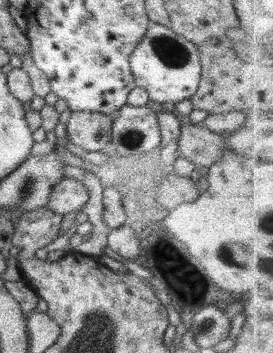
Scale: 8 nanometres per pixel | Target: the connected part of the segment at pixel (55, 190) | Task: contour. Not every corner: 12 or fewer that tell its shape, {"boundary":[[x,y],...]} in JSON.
{"boundary":[[63,176],[51,188],[47,208],[59,214],[82,211],[85,185]]}

